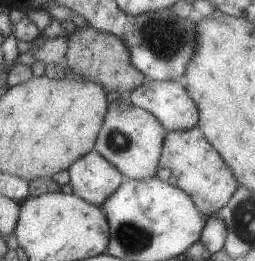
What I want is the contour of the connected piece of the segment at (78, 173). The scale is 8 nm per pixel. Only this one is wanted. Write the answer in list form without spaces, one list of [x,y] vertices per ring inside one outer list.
[[[94,149],[73,162],[67,171],[73,194],[99,207],[128,180]]]

